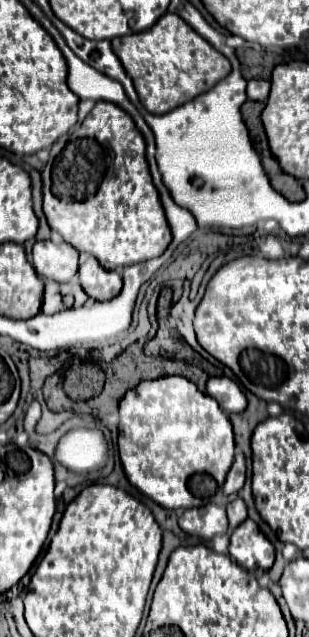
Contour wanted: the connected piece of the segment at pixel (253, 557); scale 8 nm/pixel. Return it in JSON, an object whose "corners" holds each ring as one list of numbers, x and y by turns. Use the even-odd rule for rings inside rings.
{"corners":[[253,519,243,521,231,535,229,555,245,569,271,569,275,549]]}

